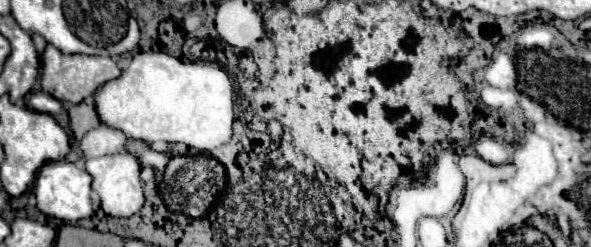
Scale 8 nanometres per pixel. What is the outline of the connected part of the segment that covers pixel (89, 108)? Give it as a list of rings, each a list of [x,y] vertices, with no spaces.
[[[81,102],[77,106],[71,106],[69,108],[69,118],[71,118],[71,130],[73,130],[77,140],[81,140],[89,130],[101,126],[99,114],[97,114],[93,104]]]

